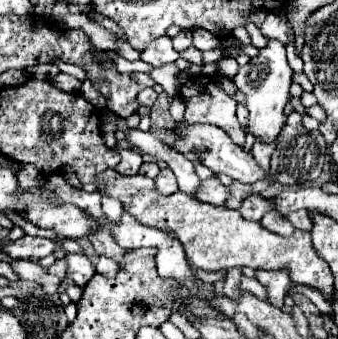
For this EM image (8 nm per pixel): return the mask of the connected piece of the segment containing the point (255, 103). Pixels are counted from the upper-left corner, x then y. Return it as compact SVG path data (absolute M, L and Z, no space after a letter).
M270 38L268 46L260 48L258 56L252 58L246 66L240 66L238 74L232 78L234 84L248 96L246 108L250 112L248 116L248 132L262 138L262 142L274 142L280 134L286 116L284 106L290 100L290 84L292 84L292 68L286 60L286 48L282 42Z

